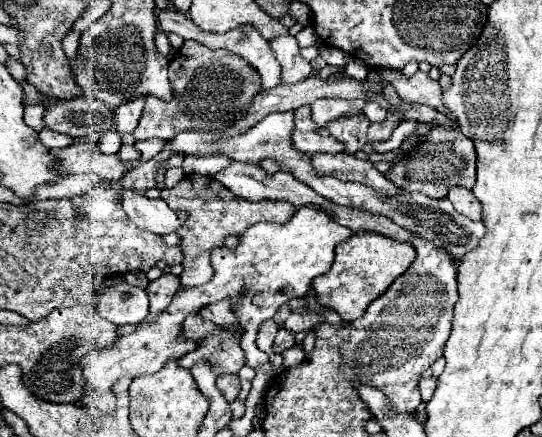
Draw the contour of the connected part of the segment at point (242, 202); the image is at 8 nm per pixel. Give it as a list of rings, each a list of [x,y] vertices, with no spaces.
[[[184,176],[174,188],[162,190],[162,200],[172,210],[186,210],[188,220],[184,226],[178,230],[184,250],[184,272],[180,274],[180,284],[190,286],[196,282],[208,282],[212,278],[212,266],[208,262],[208,254],[212,248],[224,246],[224,236],[236,234],[242,236],[246,228],[250,228],[256,222],[276,222],[284,224],[288,222],[296,208],[290,202],[284,200],[260,200],[260,202],[250,202],[246,198],[240,198],[232,194],[226,186],[216,182],[212,176]]]

